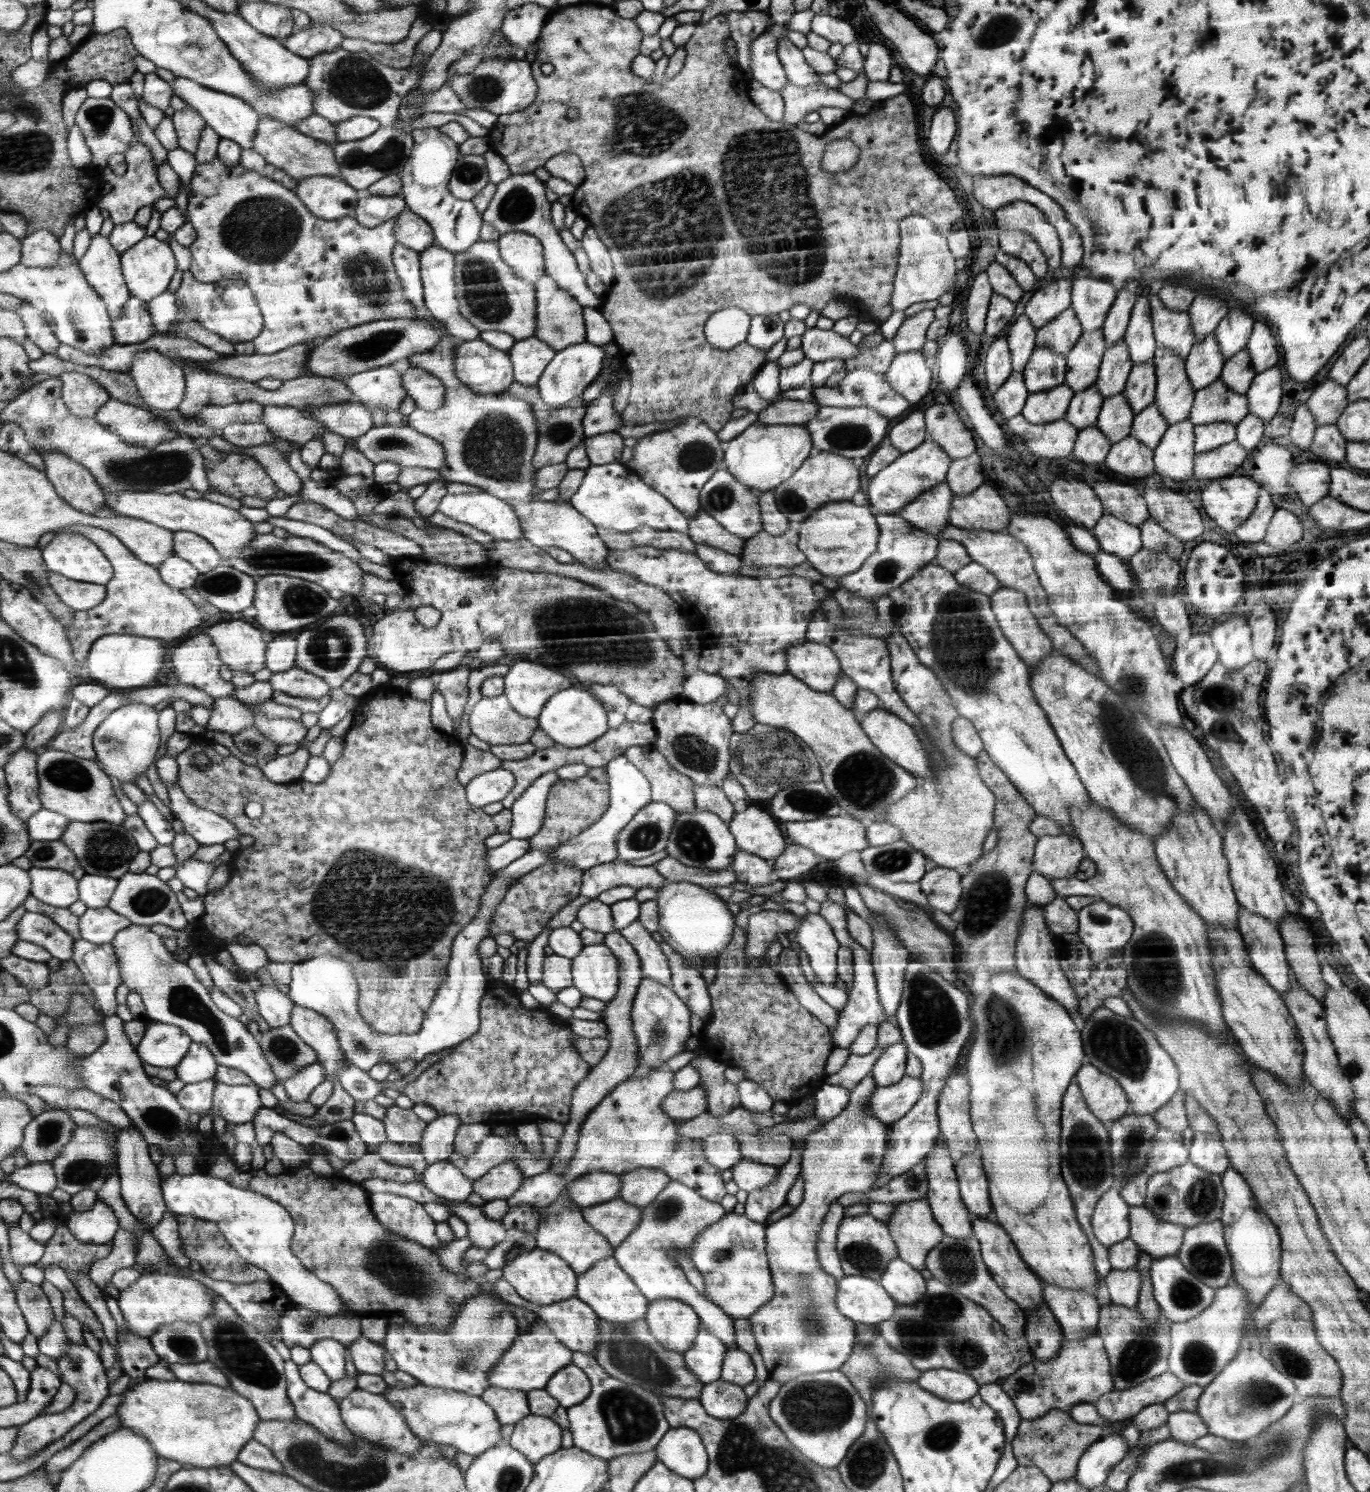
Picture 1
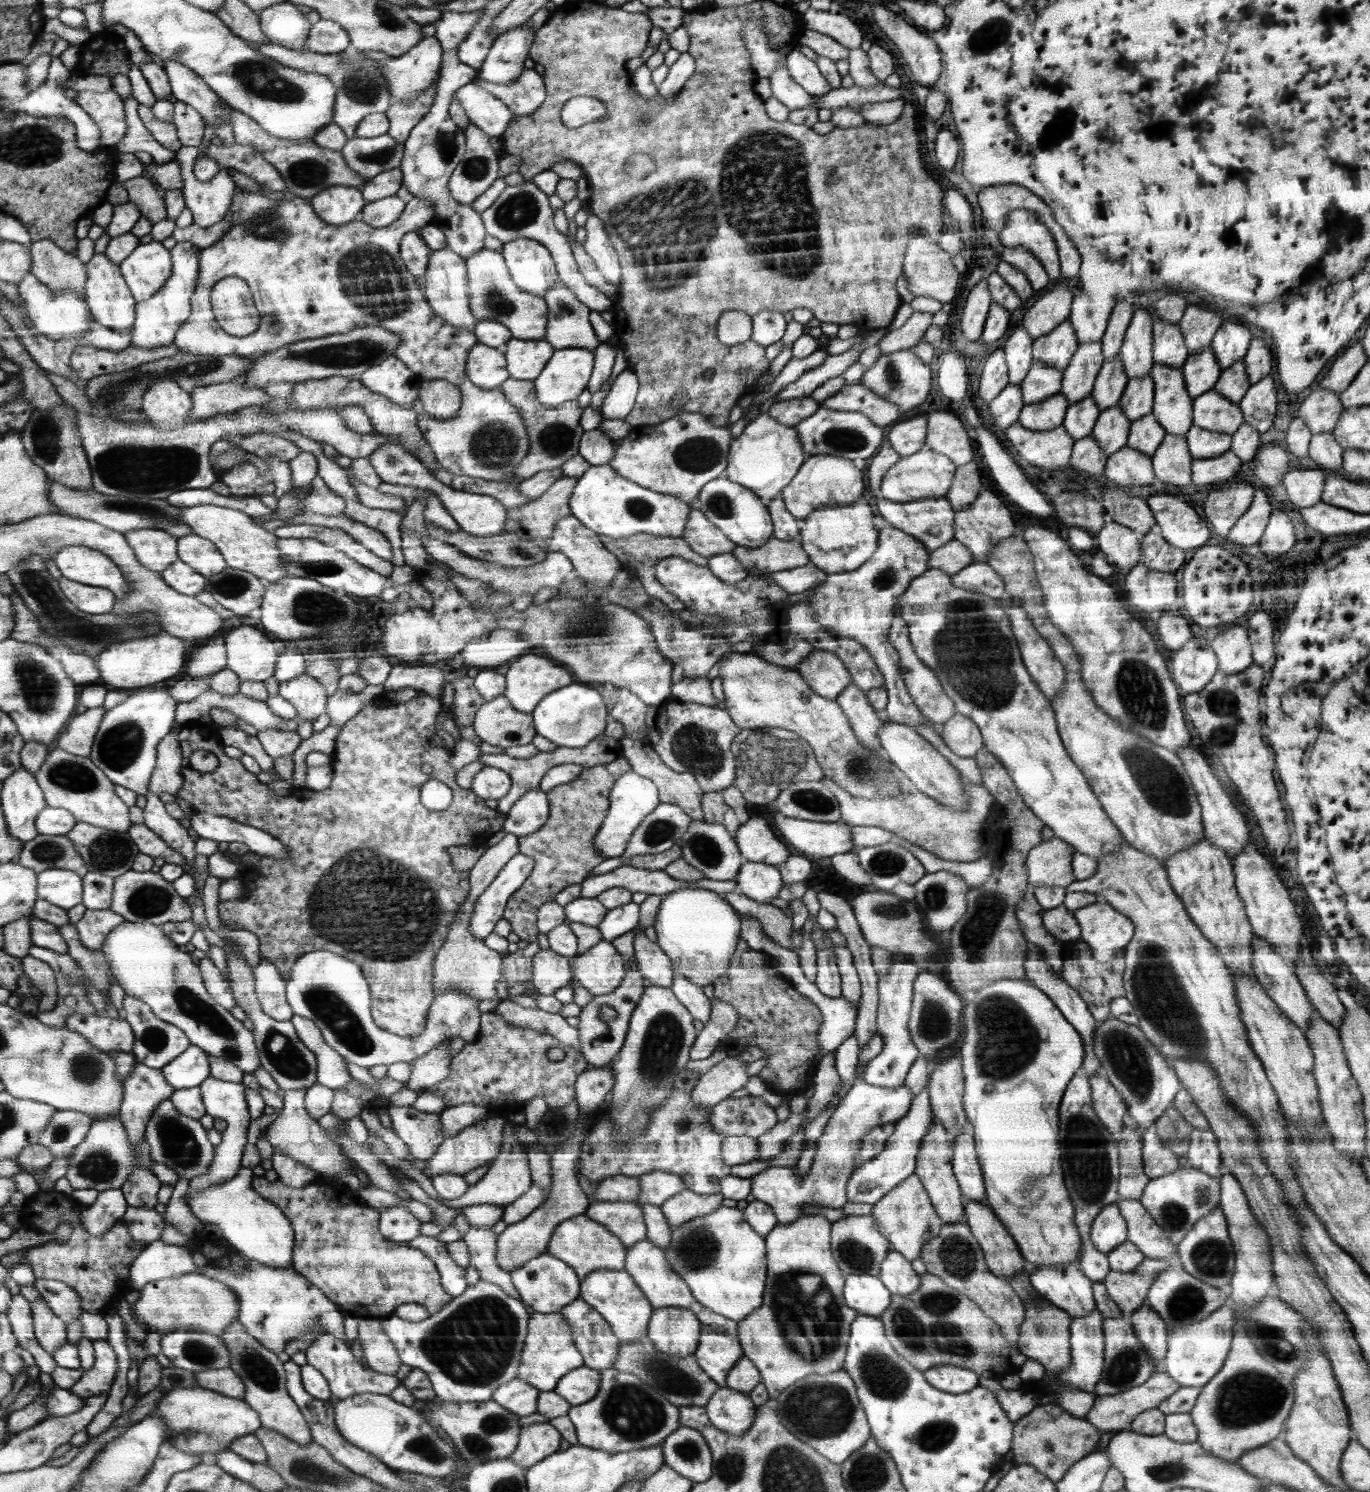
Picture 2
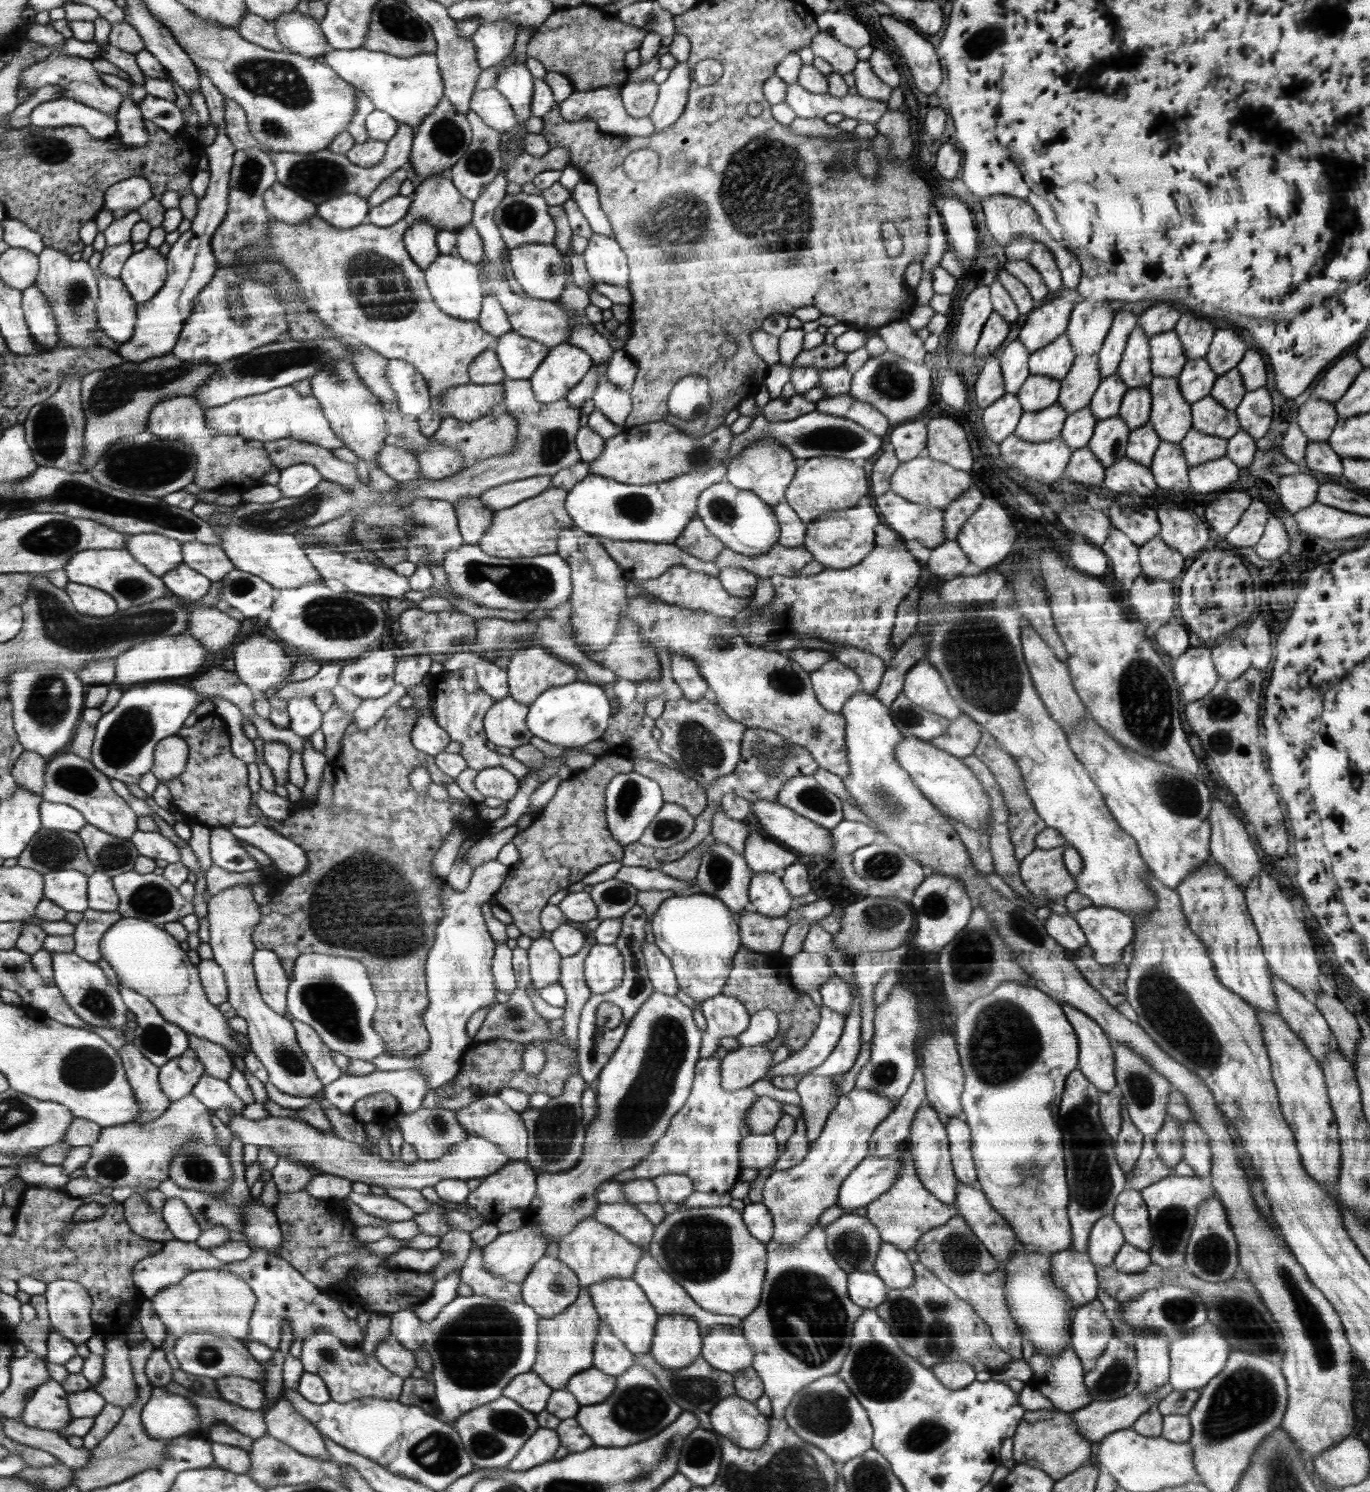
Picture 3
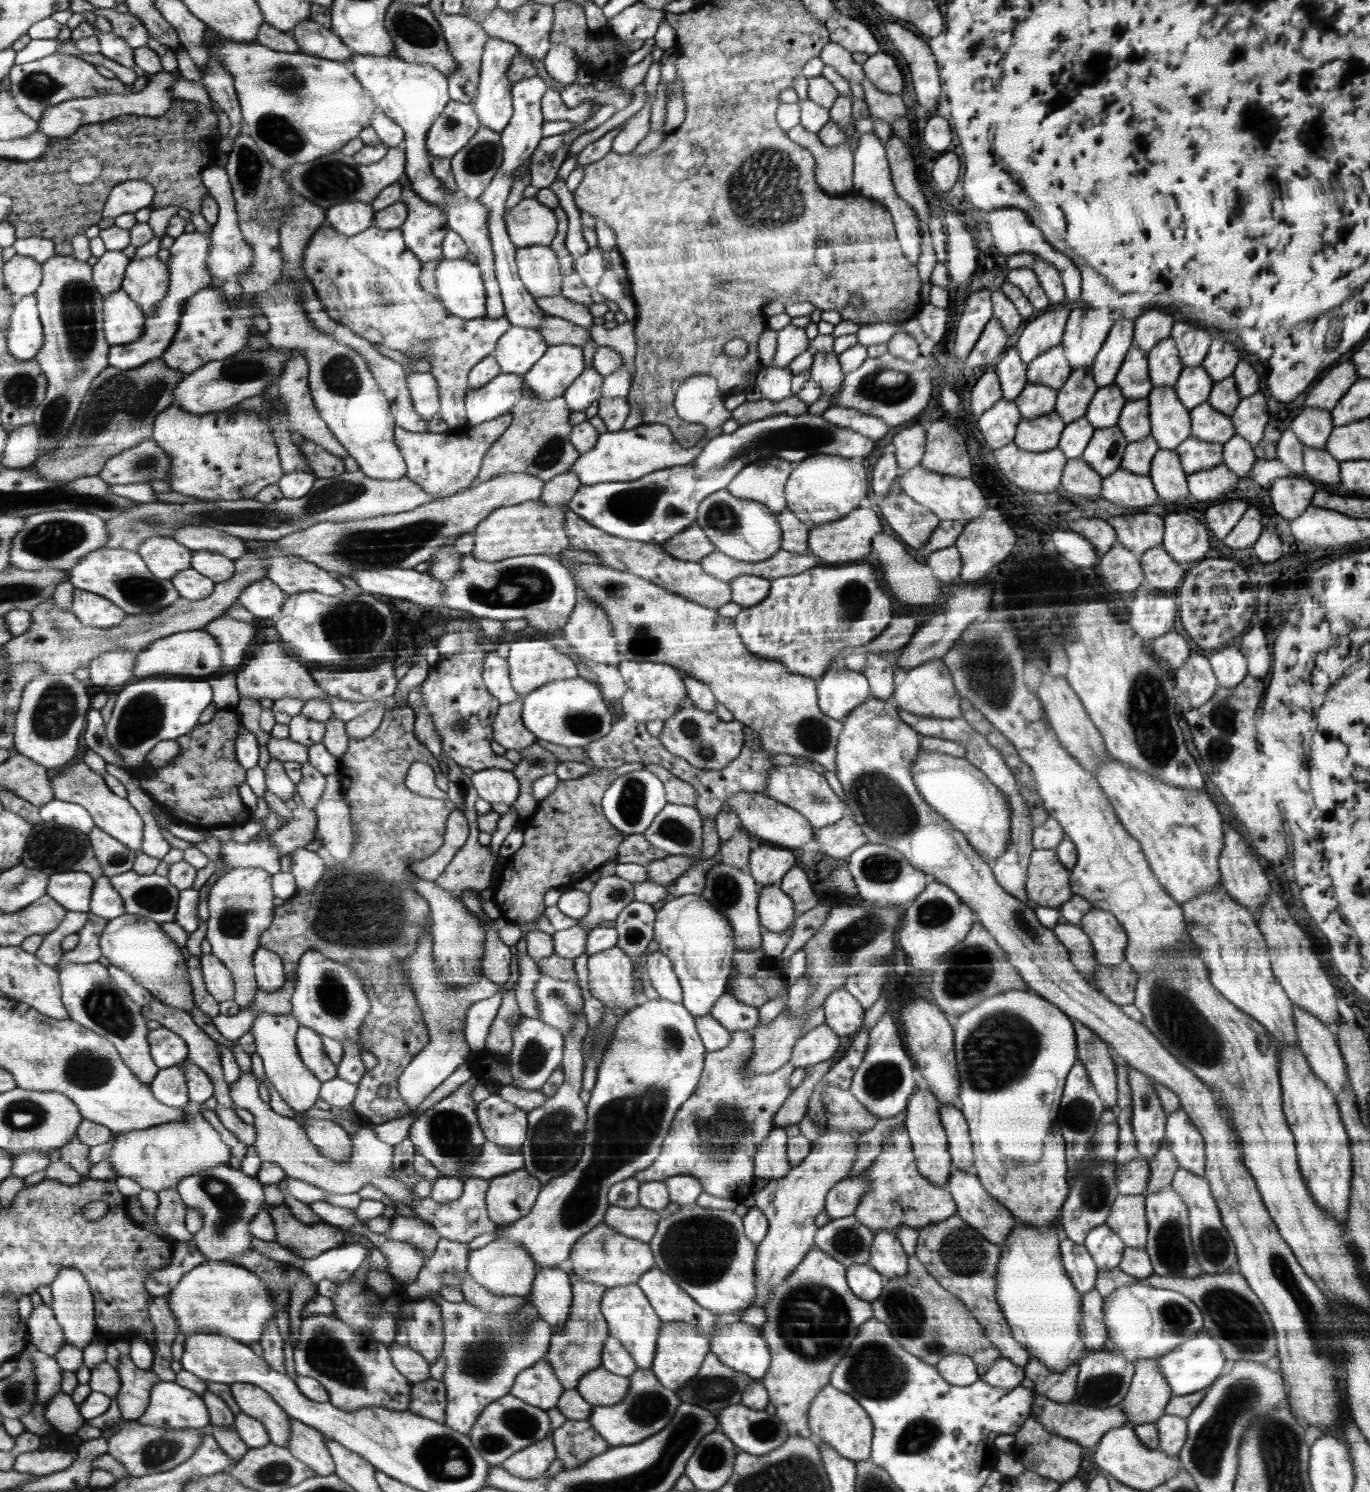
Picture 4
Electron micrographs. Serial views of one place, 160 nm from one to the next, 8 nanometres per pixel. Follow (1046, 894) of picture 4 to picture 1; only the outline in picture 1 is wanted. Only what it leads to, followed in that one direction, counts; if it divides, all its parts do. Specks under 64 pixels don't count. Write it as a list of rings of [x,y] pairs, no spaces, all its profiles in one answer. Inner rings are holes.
[[[1070,836],[1041,837],[1034,848],[1033,870],[1049,880],[1072,878],[1086,857],[1085,848]]]

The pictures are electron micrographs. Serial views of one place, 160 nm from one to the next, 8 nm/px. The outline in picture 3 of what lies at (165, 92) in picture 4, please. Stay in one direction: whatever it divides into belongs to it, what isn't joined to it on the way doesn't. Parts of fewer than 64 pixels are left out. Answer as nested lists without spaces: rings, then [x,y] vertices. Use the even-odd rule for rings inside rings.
[[[147,94],[145,99],[138,102],[137,105],[145,120],[151,120],[156,126],[163,128],[170,134],[182,130],[185,125],[183,113],[174,102]],[[66,98],[42,103],[34,110],[31,122],[43,127],[81,126],[94,140],[104,140],[115,136],[117,112],[106,114],[76,99]]]

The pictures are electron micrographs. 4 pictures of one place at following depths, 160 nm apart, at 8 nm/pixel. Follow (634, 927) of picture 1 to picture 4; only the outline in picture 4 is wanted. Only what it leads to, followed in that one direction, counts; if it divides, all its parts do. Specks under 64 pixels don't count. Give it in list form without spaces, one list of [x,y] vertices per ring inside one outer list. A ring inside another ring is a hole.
[[[663,952],[649,953],[646,958],[646,974],[660,997],[666,1000],[682,1003],[683,988],[678,974],[674,974],[674,962]]]

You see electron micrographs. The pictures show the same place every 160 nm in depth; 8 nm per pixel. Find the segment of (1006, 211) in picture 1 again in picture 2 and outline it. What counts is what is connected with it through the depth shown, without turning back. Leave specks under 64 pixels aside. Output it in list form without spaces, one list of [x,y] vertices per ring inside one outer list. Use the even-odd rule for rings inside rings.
[[[1016,209],[1008,214],[1006,226],[999,232],[1005,247],[1026,247],[1042,263],[1049,280],[1061,276],[1058,249],[1048,227],[1032,211]]]

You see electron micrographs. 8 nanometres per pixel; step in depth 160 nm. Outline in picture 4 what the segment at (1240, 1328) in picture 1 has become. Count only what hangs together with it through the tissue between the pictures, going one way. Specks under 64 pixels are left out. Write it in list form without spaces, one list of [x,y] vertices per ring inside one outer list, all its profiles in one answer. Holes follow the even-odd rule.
[[[1201,1331],[1192,1335],[1180,1347],[1160,1357],[1157,1362],[1160,1366],[1164,1380],[1170,1386],[1172,1396],[1184,1396],[1200,1390],[1208,1389],[1220,1377],[1226,1356],[1223,1354],[1218,1342],[1212,1339],[1212,1335]]]

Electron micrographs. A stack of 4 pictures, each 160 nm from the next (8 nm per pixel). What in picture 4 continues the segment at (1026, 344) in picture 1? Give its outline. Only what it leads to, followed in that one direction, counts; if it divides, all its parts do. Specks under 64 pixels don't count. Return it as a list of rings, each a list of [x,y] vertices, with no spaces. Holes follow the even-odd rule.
[[[1016,347],[1004,352],[992,369],[998,376],[1004,400],[1014,401],[1028,385],[1027,366],[1022,363]]]

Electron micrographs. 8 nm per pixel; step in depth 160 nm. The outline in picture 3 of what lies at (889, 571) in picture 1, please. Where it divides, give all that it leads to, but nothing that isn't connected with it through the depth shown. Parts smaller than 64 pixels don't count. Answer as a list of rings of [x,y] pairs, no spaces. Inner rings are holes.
[[[904,542],[896,543],[893,547],[885,547],[885,546],[875,546],[876,550],[872,551],[870,555],[867,556],[866,559],[863,560],[862,563],[855,564],[854,567],[850,568],[842,568],[842,569],[836,569],[836,568],[825,568],[821,573],[810,575],[810,576],[784,576],[784,575],[772,575],[770,577],[772,586],[775,590],[775,596],[772,600],[774,600],[774,603],[768,607],[768,609],[764,609],[764,611],[761,611],[757,615],[752,615],[744,621],[744,624],[742,625],[742,629],[740,630],[741,636],[744,637],[744,639],[747,642],[750,642],[750,645],[753,646],[760,646],[764,648],[766,644],[774,644],[774,642],[777,641],[775,637],[775,632],[780,629],[782,625],[782,621],[779,619],[782,614],[786,614],[788,616],[788,624],[787,628],[790,628],[793,632],[792,636],[794,638],[819,638],[820,640],[824,640],[827,642],[848,642],[848,645],[856,646],[856,648],[859,648],[860,650],[870,652],[874,654],[874,656],[878,656],[880,658],[883,658],[884,662],[887,662],[887,667],[890,666],[892,663],[892,657],[895,656],[895,652],[897,649],[895,649],[892,646],[891,643],[891,634],[892,634],[892,628],[894,628],[894,617],[896,616],[896,608],[898,608],[898,604],[904,600],[904,597],[916,586],[916,582],[918,582],[918,576],[920,576],[920,566],[918,566],[918,562],[914,560],[914,556],[906,550],[906,546],[904,546]],[[904,693],[898,694],[889,706],[895,724],[904,733],[929,741],[946,732],[950,719],[915,705]]]

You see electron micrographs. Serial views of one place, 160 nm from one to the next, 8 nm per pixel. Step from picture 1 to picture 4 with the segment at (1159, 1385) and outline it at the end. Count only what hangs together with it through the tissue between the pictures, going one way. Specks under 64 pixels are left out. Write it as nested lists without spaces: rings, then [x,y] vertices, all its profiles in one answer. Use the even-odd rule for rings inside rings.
[[[1032,1394],[1031,1416],[1036,1417],[1043,1427],[1054,1431],[1058,1436],[1076,1441],[1081,1447],[1094,1447],[1102,1438],[1102,1435],[1113,1428],[1120,1428],[1128,1422],[1128,1417],[1121,1404],[1113,1407],[1096,1408],[1082,1406],[1076,1402],[1054,1402],[1046,1398]]]

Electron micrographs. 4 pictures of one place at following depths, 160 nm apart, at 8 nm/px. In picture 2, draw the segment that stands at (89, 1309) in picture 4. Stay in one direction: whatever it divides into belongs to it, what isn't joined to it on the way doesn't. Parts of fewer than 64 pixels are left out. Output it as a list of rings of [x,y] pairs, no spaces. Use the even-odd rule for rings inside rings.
[[[39,1278],[34,1286],[43,1298],[48,1300],[54,1313],[66,1322],[68,1326],[72,1322],[80,1322],[80,1314],[84,1312],[81,1307],[80,1295],[74,1286],[61,1280],[48,1280]]]

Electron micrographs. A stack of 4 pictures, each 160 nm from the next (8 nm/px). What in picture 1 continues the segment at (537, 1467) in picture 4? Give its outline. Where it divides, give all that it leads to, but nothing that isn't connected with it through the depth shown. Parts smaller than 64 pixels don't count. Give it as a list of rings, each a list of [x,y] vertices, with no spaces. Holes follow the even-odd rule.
[[[530,1414],[524,1419],[520,1419],[514,1425],[514,1430],[508,1441],[509,1445],[514,1449],[518,1449],[524,1456],[536,1465],[540,1460],[547,1458],[554,1452],[560,1451],[560,1425],[556,1424],[550,1417],[538,1416]]]

